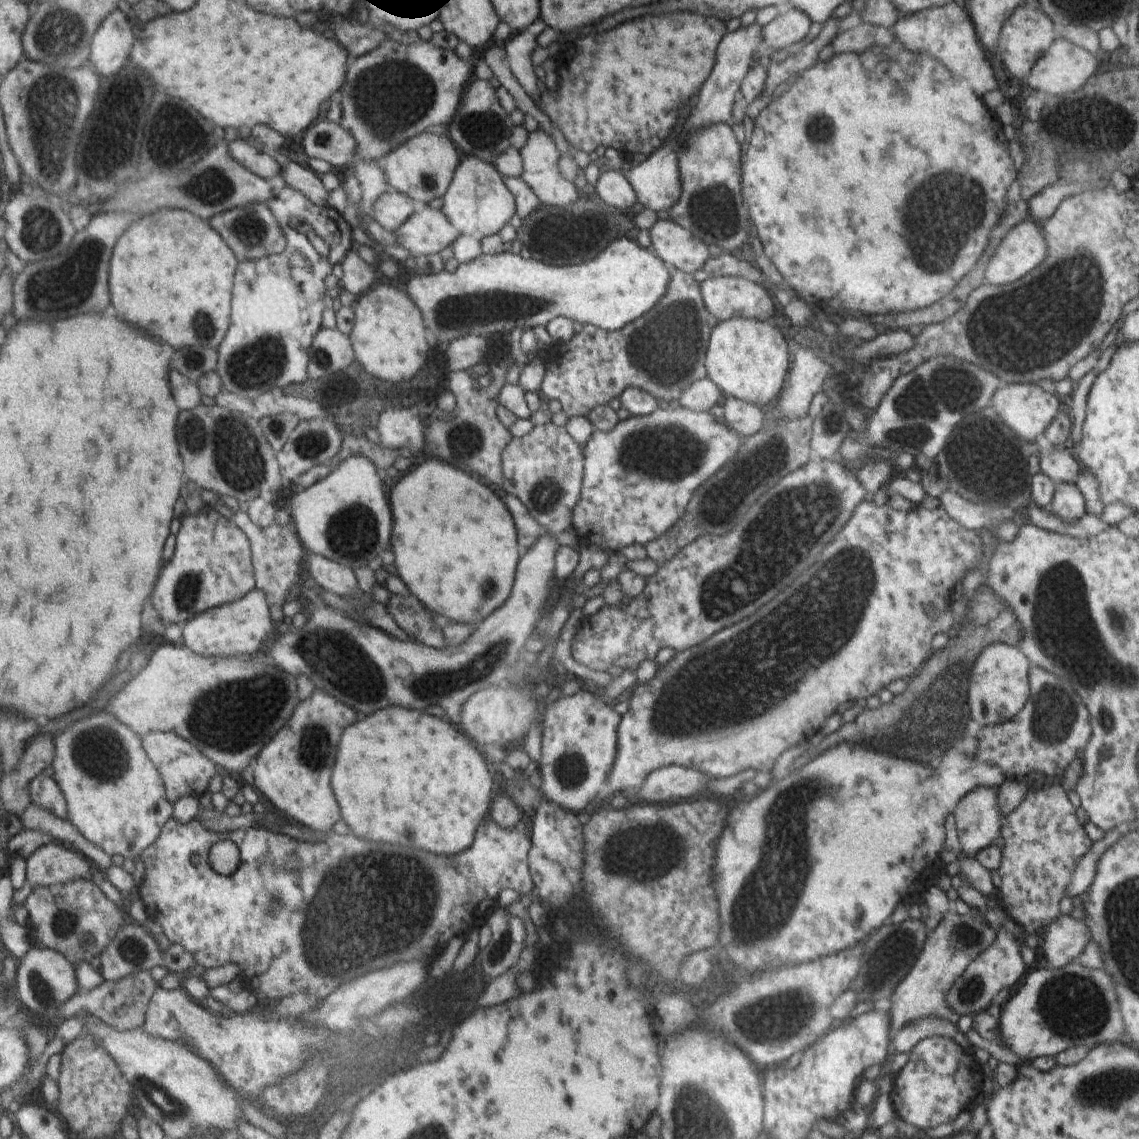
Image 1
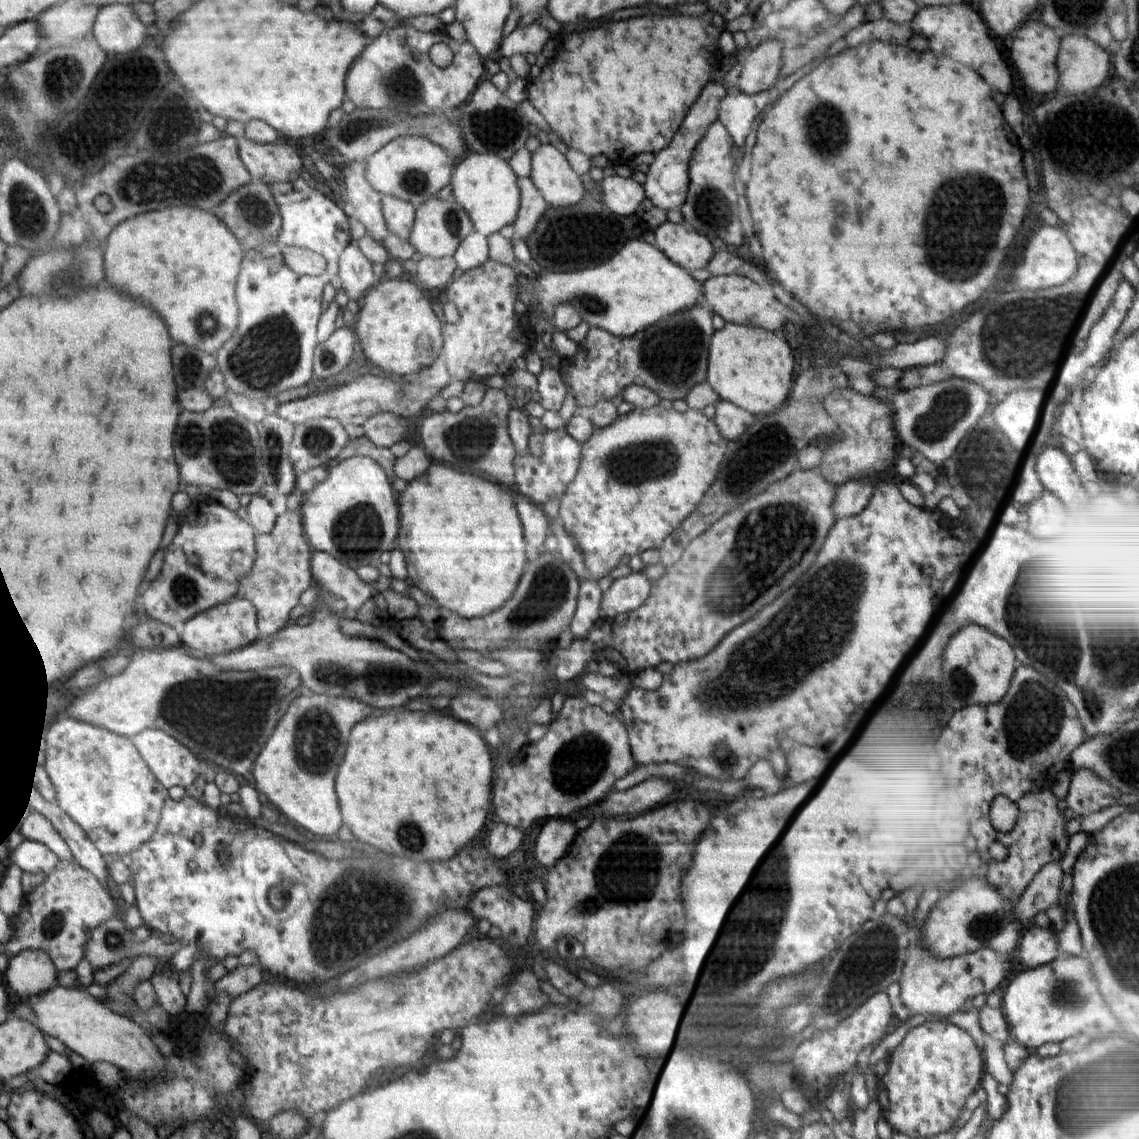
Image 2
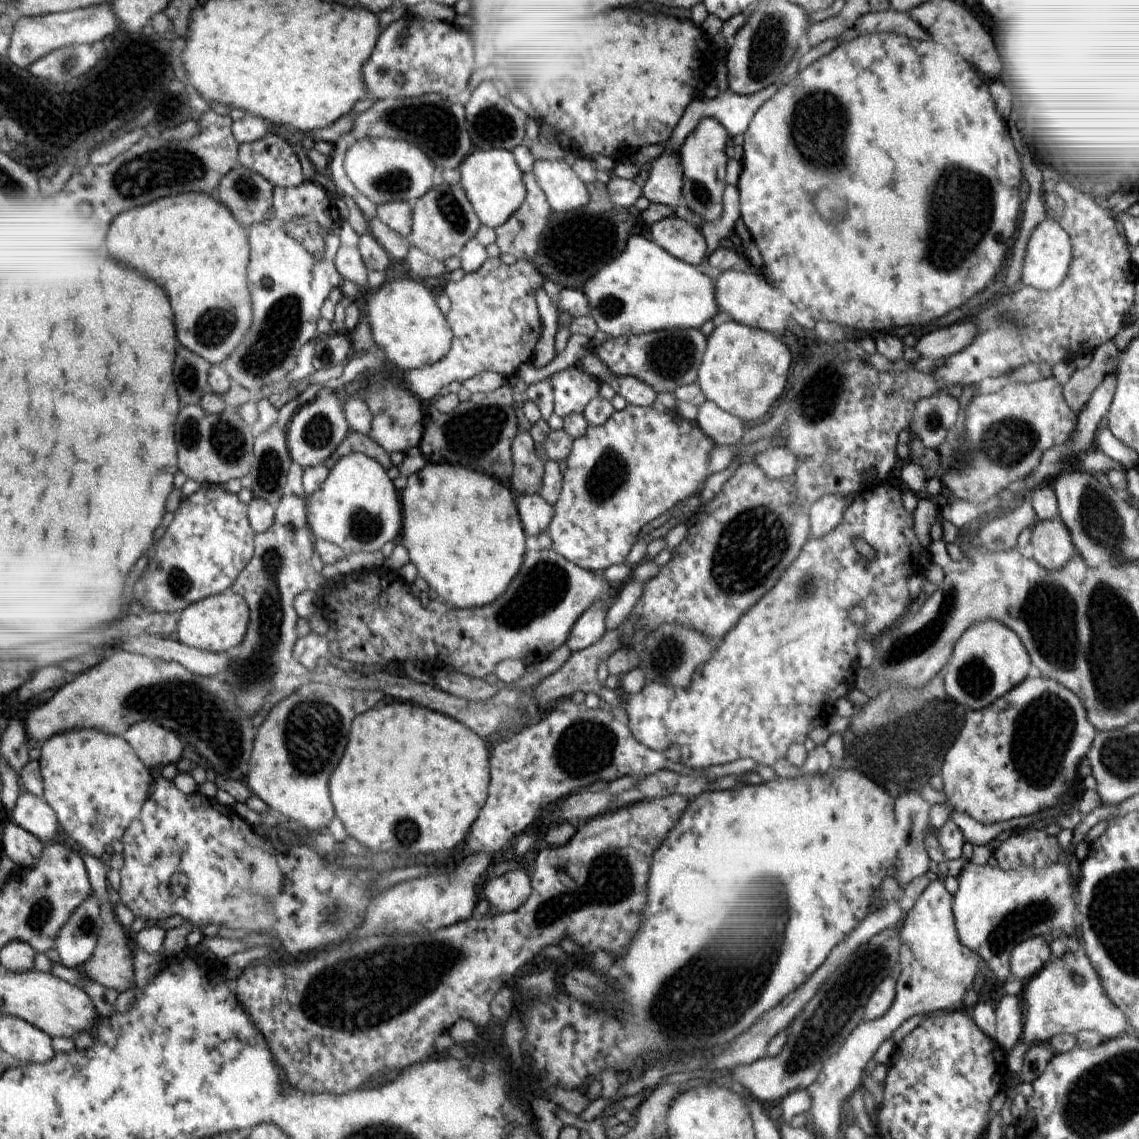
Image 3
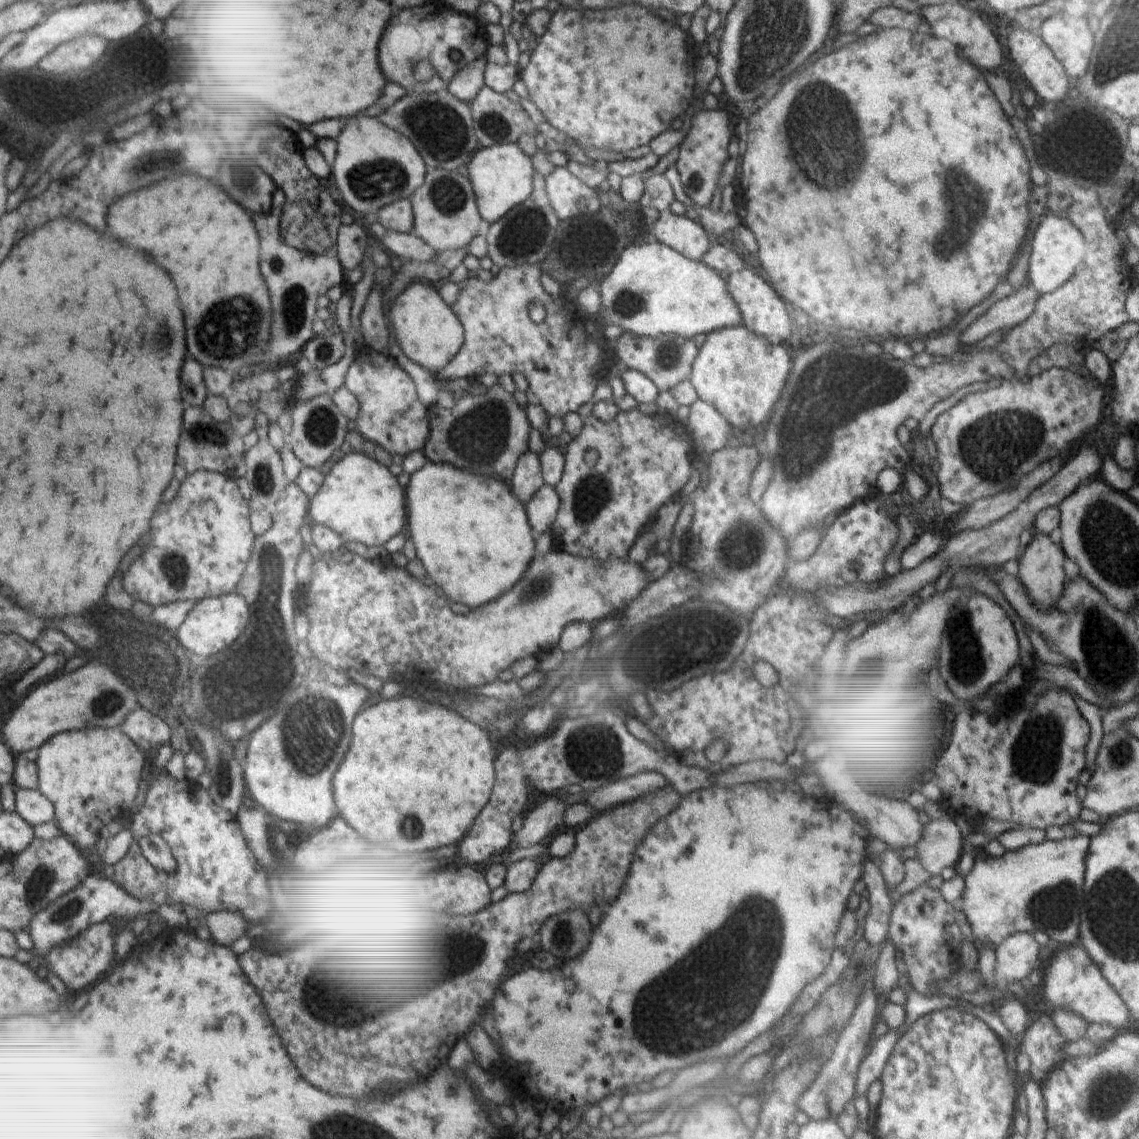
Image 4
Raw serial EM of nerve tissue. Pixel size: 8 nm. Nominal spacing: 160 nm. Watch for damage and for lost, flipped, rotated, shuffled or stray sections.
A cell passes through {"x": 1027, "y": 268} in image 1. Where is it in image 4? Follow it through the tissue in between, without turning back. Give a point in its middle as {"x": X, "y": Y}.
{"x": 1057, "y": 248}

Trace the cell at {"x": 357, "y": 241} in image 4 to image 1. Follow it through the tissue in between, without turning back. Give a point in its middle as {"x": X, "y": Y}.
{"x": 358, "y": 276}

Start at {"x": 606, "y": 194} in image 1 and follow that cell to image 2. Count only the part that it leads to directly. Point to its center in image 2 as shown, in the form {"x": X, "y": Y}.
{"x": 623, "y": 195}

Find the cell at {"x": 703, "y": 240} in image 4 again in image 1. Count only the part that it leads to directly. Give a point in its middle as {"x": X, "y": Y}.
{"x": 675, "y": 245}

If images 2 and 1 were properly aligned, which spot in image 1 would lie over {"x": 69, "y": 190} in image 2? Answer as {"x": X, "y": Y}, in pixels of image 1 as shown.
{"x": 68, "y": 190}

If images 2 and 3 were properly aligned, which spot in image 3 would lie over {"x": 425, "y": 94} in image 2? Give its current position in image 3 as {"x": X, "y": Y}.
{"x": 423, "y": 93}

